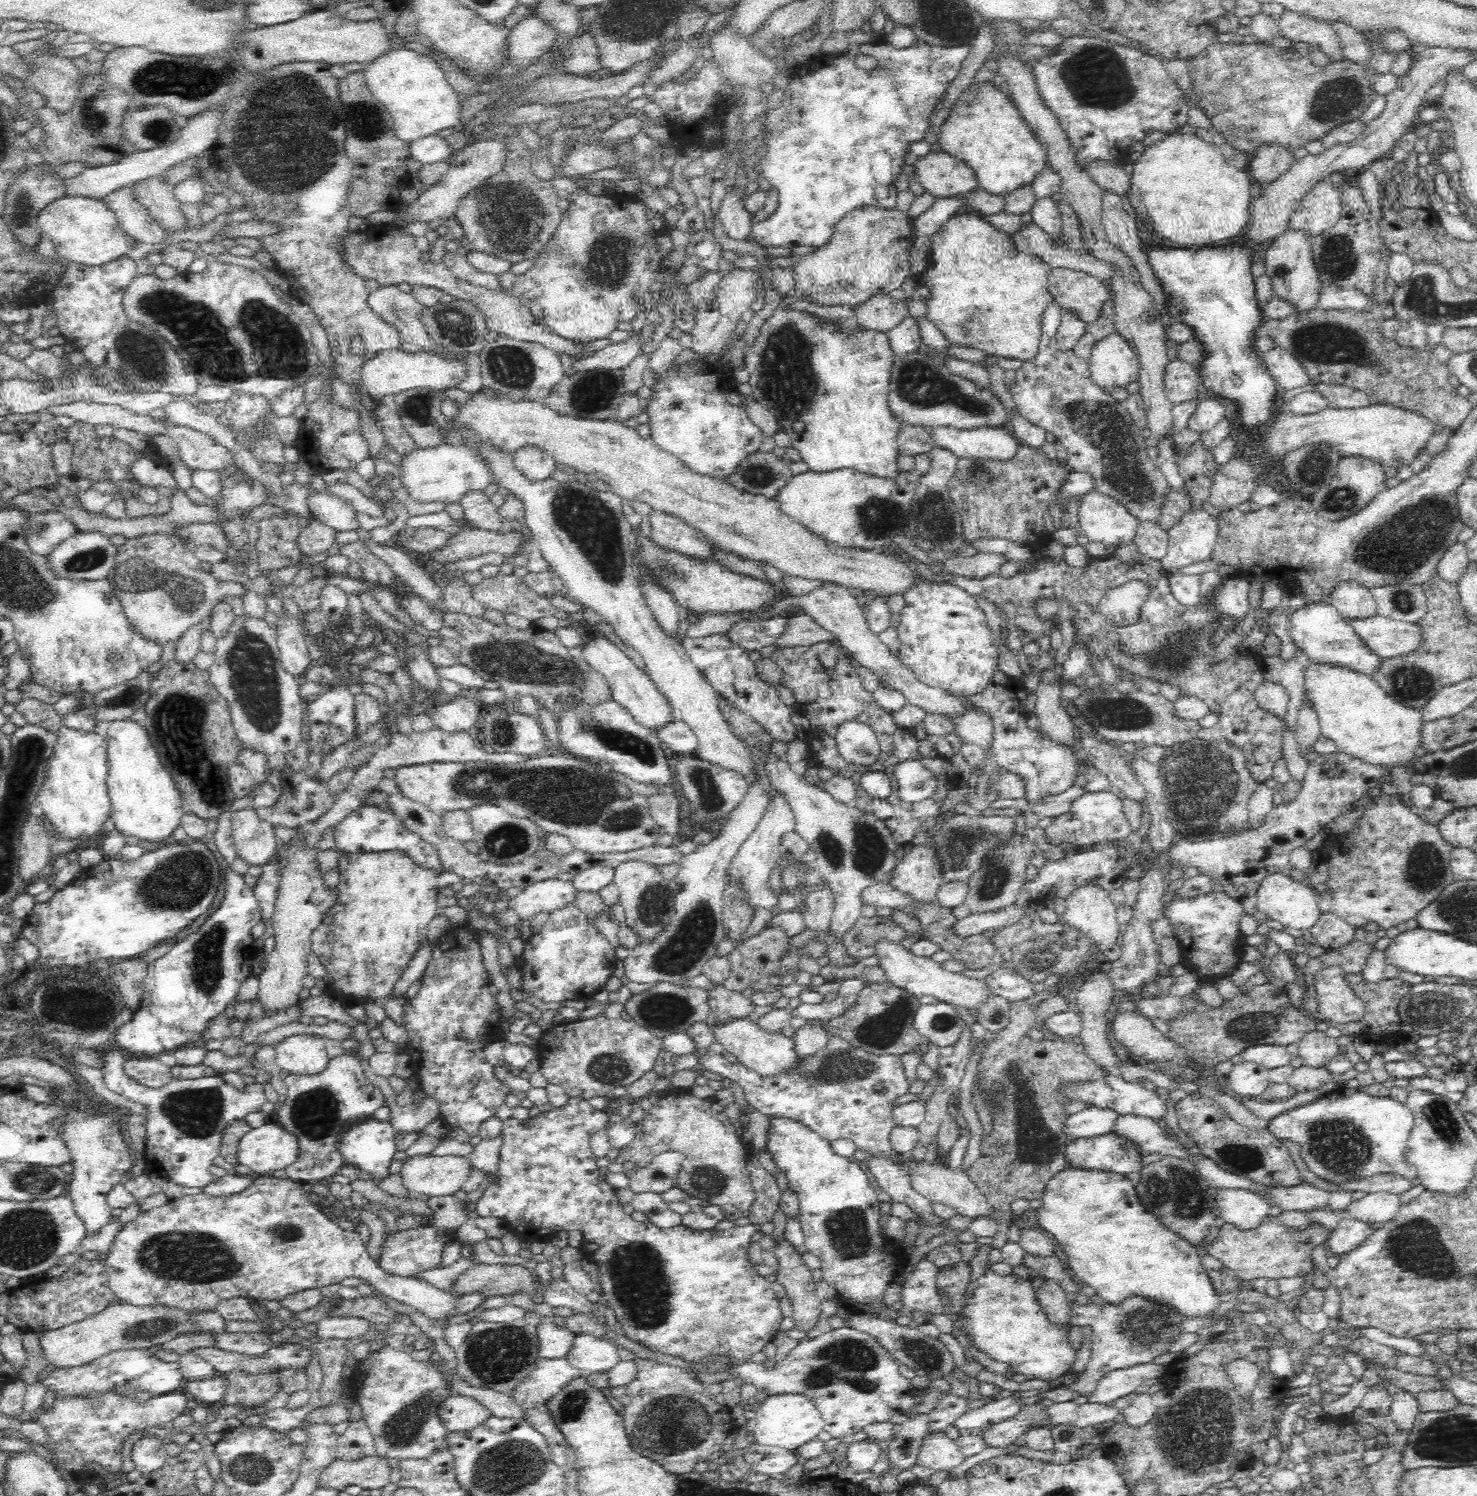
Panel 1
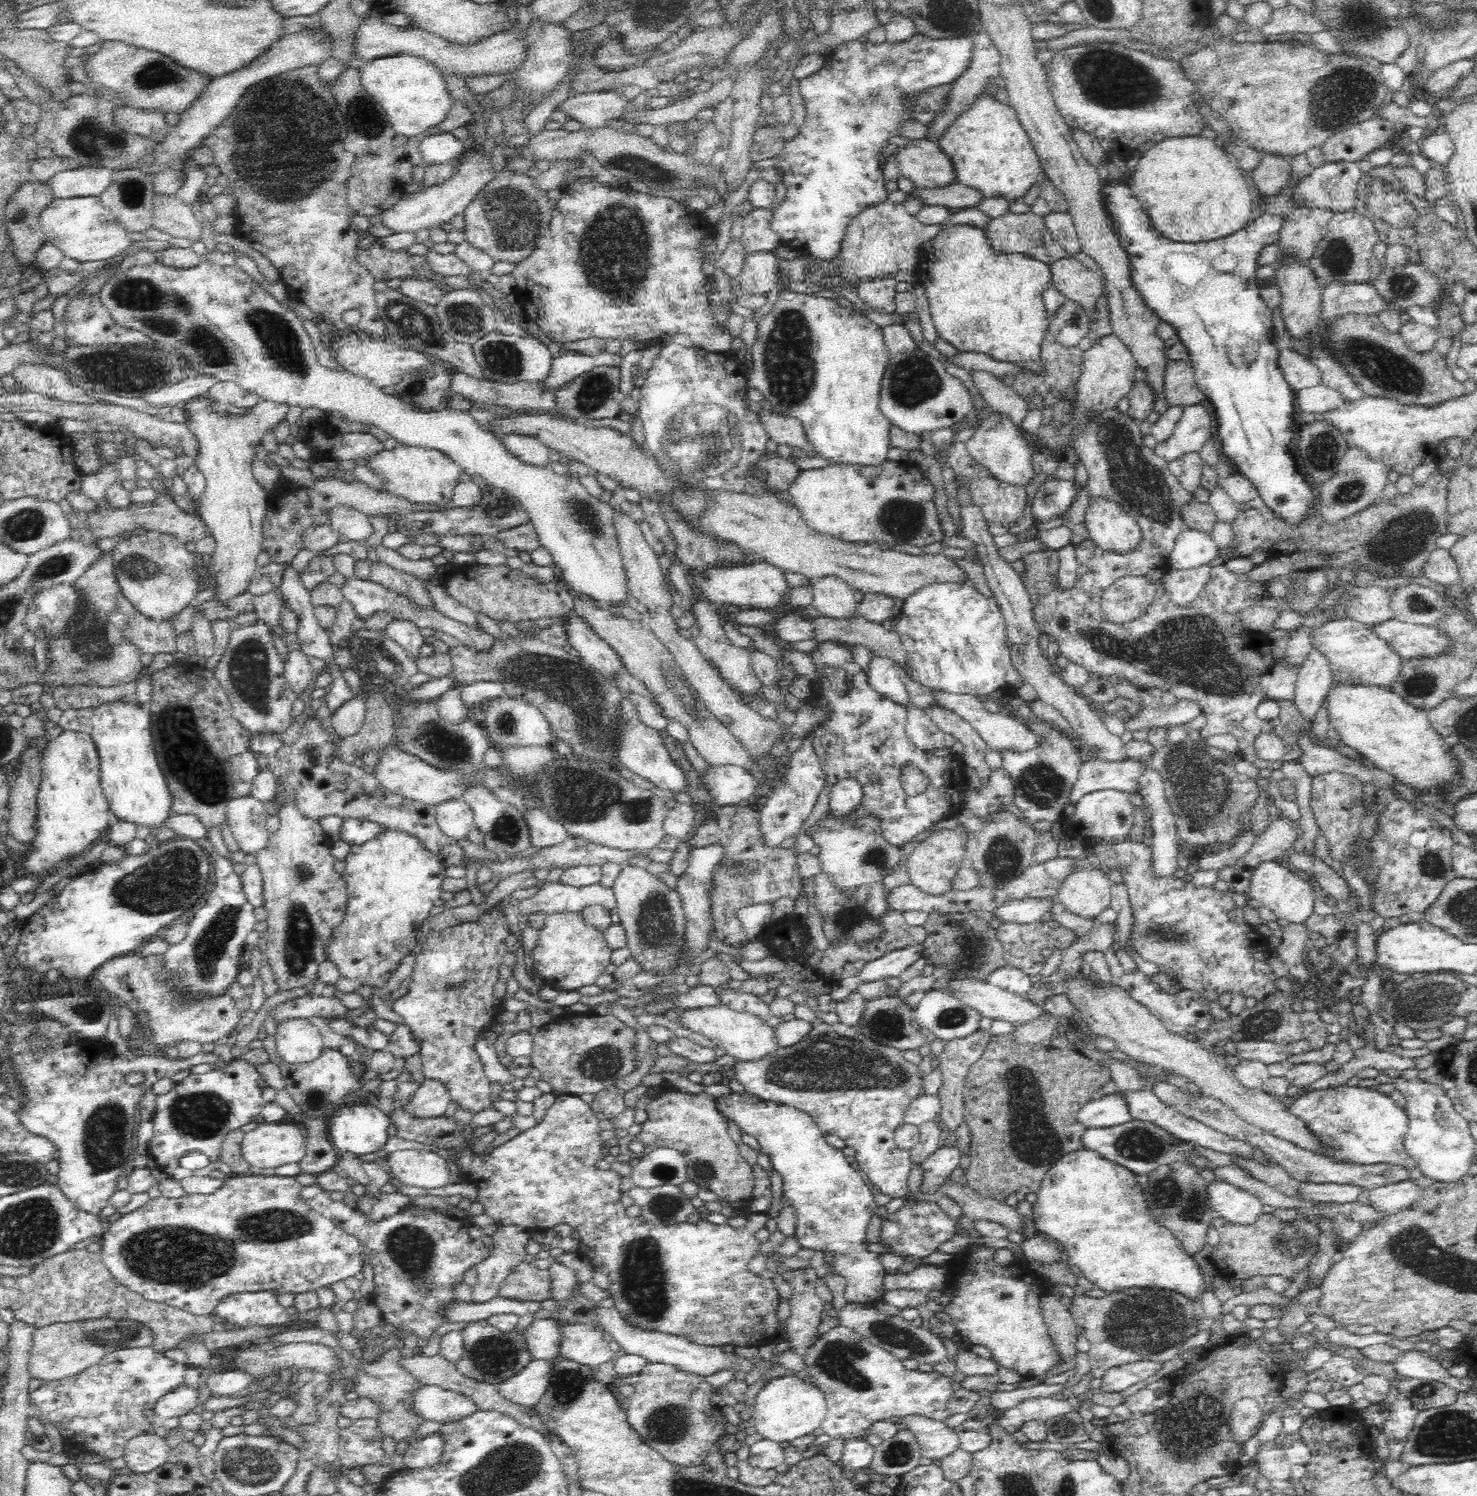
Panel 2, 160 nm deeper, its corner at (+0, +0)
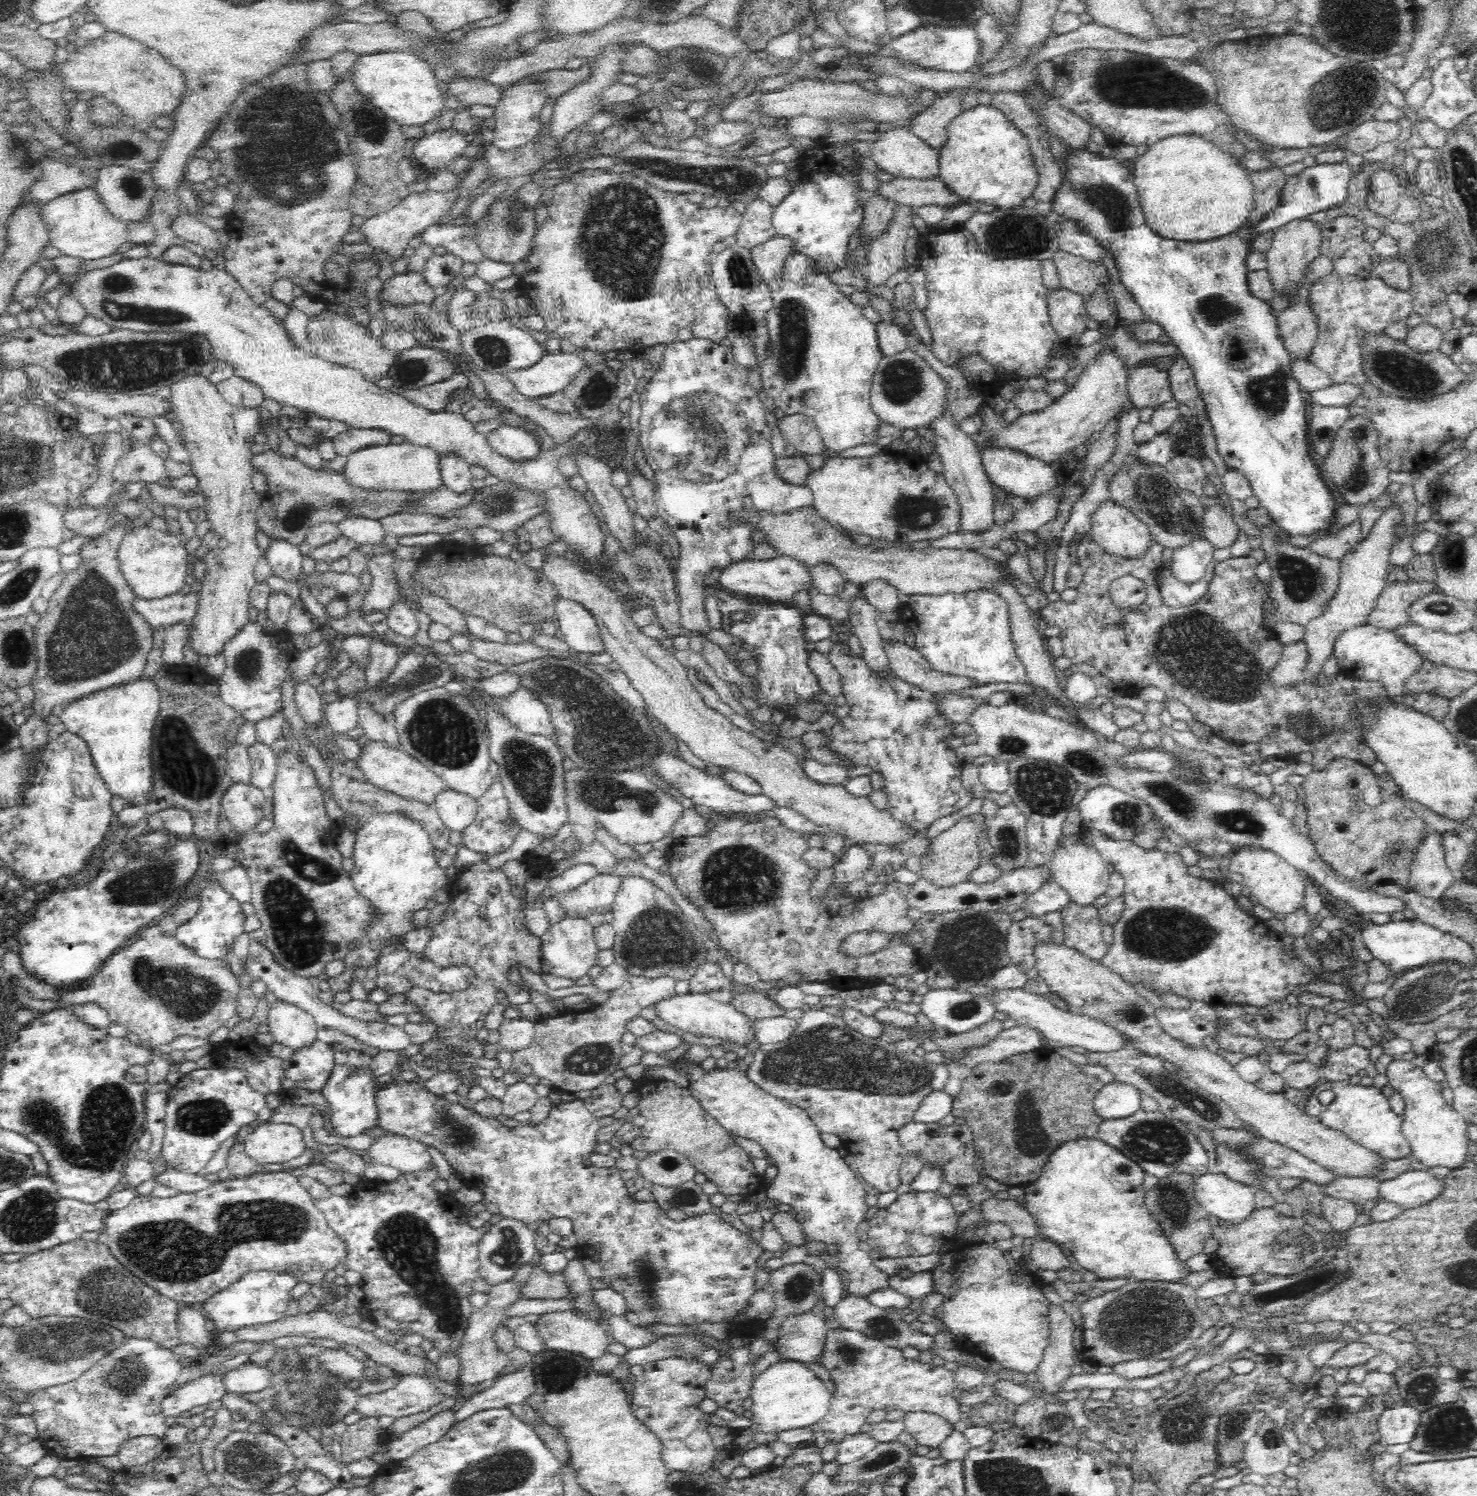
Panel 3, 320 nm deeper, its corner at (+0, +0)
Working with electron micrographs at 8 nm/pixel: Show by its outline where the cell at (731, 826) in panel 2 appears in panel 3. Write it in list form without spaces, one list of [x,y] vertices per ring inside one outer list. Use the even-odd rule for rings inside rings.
[[[772,814],[718,815],[708,831],[697,837],[676,839],[666,851],[669,875],[676,888],[680,889],[692,904],[702,910],[706,920],[712,923],[719,946],[726,948],[735,961],[752,968],[764,982],[786,981],[796,985],[803,982],[826,982],[834,984],[834,978],[842,978],[852,989],[860,989],[881,983],[886,976],[911,977],[923,969],[920,954],[910,941],[904,941],[914,932],[914,922],[908,919],[909,906],[906,895],[911,885],[896,880],[888,881],[881,894],[854,900],[848,892],[831,900],[825,892],[820,901],[810,896],[810,888],[818,870],[805,865],[801,854],[808,850],[809,834],[788,830]],[[881,932],[891,941],[883,949],[862,956],[842,953],[842,942],[852,934]]]

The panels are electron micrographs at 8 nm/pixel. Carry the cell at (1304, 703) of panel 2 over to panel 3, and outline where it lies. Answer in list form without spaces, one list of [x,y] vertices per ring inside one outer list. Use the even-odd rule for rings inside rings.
[[[1390,506],[1372,527],[1370,534],[1354,546],[1349,554],[1341,561],[1340,579],[1333,597],[1325,604],[1323,611],[1309,620],[1305,626],[1304,643],[1308,651],[1308,662],[1305,666],[1303,682],[1314,684],[1324,668],[1325,658],[1332,656],[1333,643],[1336,636],[1353,628],[1364,626],[1367,614],[1372,610],[1377,596],[1388,584],[1389,556],[1392,544],[1394,544],[1394,528],[1404,520],[1404,513],[1400,513],[1394,506]]]

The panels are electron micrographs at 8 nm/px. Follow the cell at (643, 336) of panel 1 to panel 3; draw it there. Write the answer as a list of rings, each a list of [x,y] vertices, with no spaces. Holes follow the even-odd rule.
[[[571,350],[546,354],[532,368],[506,372],[506,375],[520,393],[534,398],[563,391],[584,367],[586,359]]]

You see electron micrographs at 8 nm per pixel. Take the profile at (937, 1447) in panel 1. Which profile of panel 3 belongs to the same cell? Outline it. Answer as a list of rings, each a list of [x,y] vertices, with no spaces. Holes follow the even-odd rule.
[[[922,1411],[905,1413],[903,1423],[904,1432],[911,1434],[917,1444],[931,1449],[938,1449],[955,1429],[945,1418]]]

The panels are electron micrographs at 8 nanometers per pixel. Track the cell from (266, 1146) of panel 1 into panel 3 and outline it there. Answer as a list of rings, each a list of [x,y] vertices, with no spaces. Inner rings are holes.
[[[268,1124],[256,1127],[244,1138],[246,1154],[260,1165],[282,1164],[304,1154],[304,1134],[290,1124]]]

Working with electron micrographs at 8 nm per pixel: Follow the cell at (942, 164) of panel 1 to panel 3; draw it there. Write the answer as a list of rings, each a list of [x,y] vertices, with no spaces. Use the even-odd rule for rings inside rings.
[[[895,127],[886,131],[880,129],[878,140],[872,140],[870,144],[872,144],[870,158],[874,160],[878,169],[882,169],[894,177],[921,181],[940,177],[940,150],[929,146],[927,142],[924,142],[906,127]]]

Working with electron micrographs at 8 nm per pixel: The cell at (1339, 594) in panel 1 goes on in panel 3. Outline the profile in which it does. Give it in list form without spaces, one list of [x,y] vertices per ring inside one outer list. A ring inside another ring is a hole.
[[[1414,580],[1388,582],[1367,614],[1365,624],[1383,630],[1396,630],[1398,626],[1410,623],[1406,612],[1409,604],[1416,597],[1434,590],[1437,590],[1434,582]]]

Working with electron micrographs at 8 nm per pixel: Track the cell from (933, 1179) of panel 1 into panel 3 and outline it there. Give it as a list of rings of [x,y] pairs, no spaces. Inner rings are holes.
[[[990,1197],[980,1204],[980,1214],[985,1222],[1003,1222],[1007,1224],[1013,1236],[1035,1238],[1038,1234],[1034,1217],[1015,1200]]]

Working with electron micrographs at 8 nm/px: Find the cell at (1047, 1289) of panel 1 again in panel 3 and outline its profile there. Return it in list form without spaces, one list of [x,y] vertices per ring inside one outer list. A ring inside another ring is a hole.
[[[1049,1304],[1048,1314],[1049,1320],[1049,1343],[1045,1348],[1045,1353],[1036,1371],[1037,1381],[1042,1384],[1042,1393],[1049,1398],[1050,1395],[1060,1392],[1057,1386],[1064,1382],[1068,1377],[1072,1376],[1071,1368],[1075,1364],[1076,1349],[1074,1348],[1074,1330],[1077,1326],[1068,1316],[1066,1311],[1060,1305]]]

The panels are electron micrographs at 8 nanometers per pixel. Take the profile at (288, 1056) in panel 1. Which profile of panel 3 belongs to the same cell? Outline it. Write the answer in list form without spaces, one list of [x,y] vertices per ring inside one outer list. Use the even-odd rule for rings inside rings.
[[[277,1000],[268,1011],[266,1023],[276,1043],[295,1052],[310,1047],[317,1040],[319,1027],[315,1019],[298,1006]]]

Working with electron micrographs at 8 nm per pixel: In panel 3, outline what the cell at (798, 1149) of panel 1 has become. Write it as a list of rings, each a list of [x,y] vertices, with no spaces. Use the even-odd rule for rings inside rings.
[[[670,1061],[670,1064],[676,1064],[682,1075],[688,1077],[688,1089],[696,1095],[696,1098],[700,1099],[701,1106],[706,1112],[721,1126],[724,1126],[728,1132],[756,1140],[768,1152],[771,1160],[776,1162],[778,1173],[772,1182],[766,1184],[767,1198],[774,1204],[790,1204],[791,1208],[795,1210],[794,1217],[800,1225],[806,1241],[824,1242],[826,1245],[836,1244],[838,1246],[839,1262],[836,1269],[843,1273],[843,1278],[847,1281],[847,1292],[860,1298],[867,1298],[872,1292],[888,1287],[889,1274],[878,1269],[873,1264],[870,1254],[859,1248],[858,1226],[860,1226],[860,1222],[867,1220],[866,1212],[870,1208],[866,1204],[867,1185],[858,1176],[855,1168],[846,1164],[843,1150],[826,1146],[821,1139],[821,1132],[817,1130],[817,1126],[802,1108],[783,1098],[766,1094],[764,1090],[748,1080],[746,1071],[730,1065],[726,1068],[716,1068],[706,1072],[701,1066],[686,1065],[679,1061]]]

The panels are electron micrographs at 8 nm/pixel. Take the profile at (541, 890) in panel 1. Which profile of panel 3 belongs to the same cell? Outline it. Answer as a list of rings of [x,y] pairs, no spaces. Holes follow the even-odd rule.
[[[597,874],[574,890],[553,893],[551,897],[572,918],[587,918],[589,914],[613,912],[616,891],[621,883],[621,876]]]

